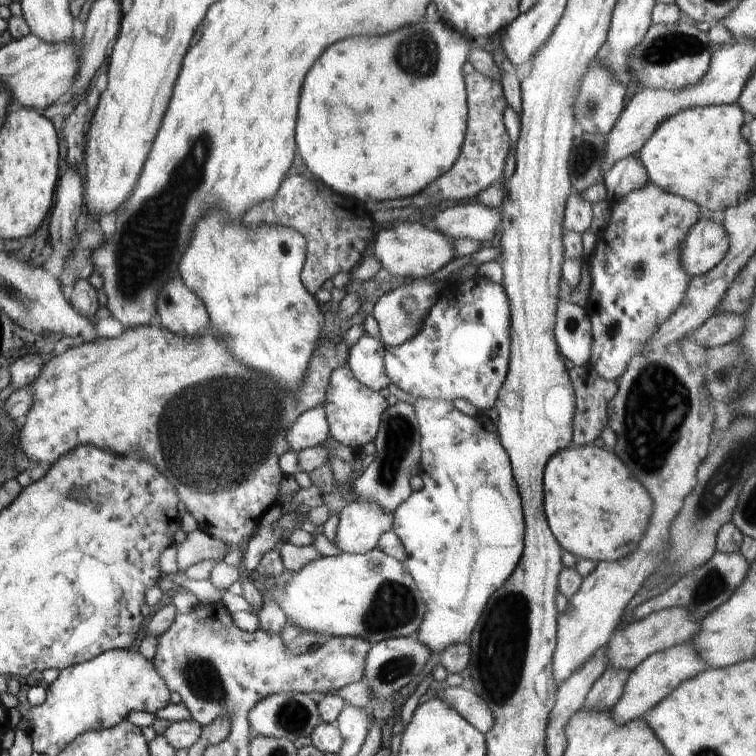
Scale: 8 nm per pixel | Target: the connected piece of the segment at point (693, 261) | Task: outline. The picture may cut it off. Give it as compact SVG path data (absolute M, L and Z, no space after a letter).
M699 219L680 244L682 268L690 277L712 270L730 248L728 234L722 222Z

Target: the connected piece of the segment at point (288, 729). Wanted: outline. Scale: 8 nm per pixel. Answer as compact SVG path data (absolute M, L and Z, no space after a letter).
M284 692L272 694L260 700L247 716L251 738L266 736L266 738L284 739L295 742L300 737L311 736L319 723L319 712L316 698L307 693Z

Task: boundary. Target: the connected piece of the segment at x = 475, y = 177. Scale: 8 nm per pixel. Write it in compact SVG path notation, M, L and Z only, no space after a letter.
M476 69L464 75L464 82L468 102L468 120L460 156L446 174L436 178L422 191L422 196L428 198L434 205L437 204L436 202L440 203L440 200L448 200L448 202L472 200L482 190L498 182L504 174L506 158L513 144L502 118L504 108L508 106L502 83L480 74Z

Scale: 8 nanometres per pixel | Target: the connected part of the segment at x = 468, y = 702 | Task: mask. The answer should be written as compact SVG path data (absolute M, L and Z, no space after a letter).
M447 687L439 692L450 708L454 708L462 718L465 718L478 732L486 734L494 726L494 716L483 698L462 687Z

